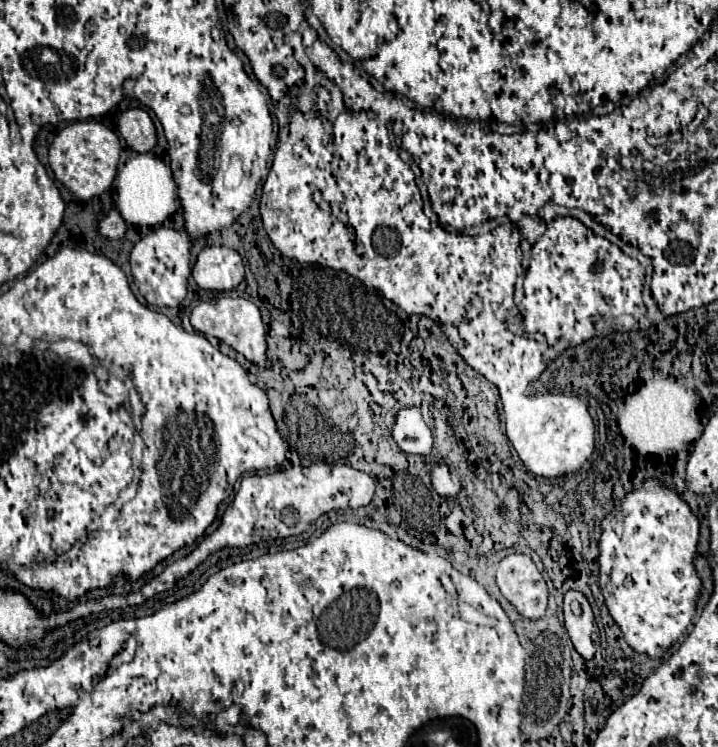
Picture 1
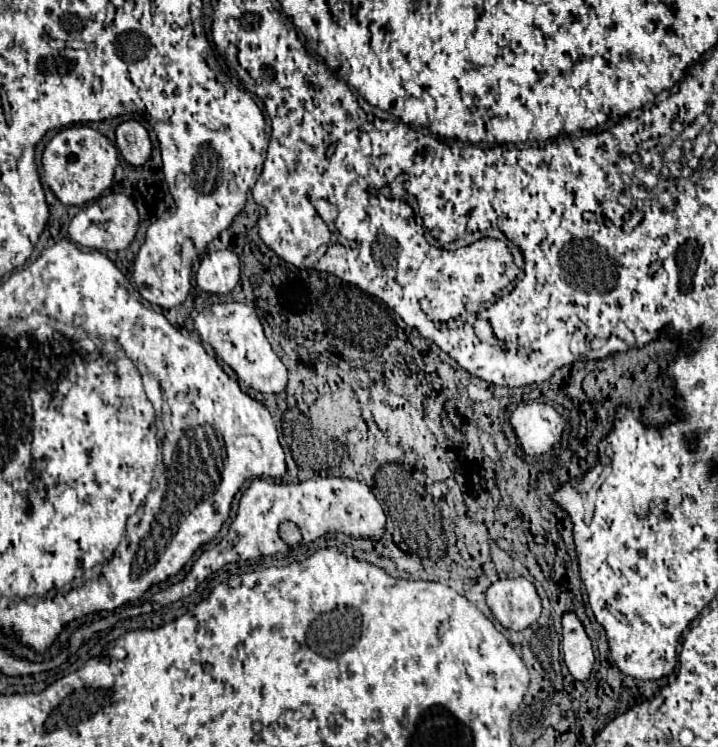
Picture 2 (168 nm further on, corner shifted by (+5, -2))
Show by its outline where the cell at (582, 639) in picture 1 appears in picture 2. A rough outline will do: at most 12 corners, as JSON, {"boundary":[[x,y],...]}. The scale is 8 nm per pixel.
{"boundary":[[573,611],[563,615],[561,651],[569,673],[593,669],[591,639]]}

